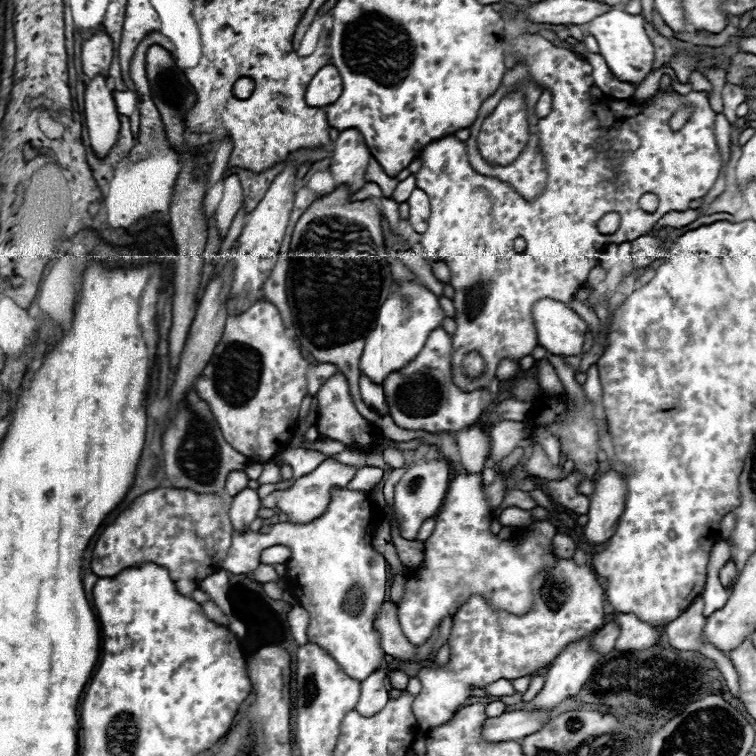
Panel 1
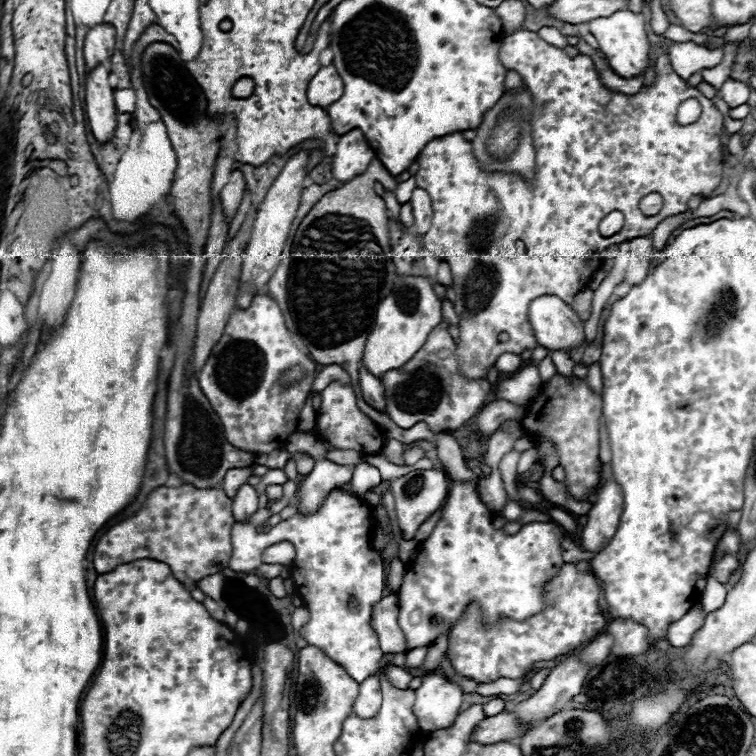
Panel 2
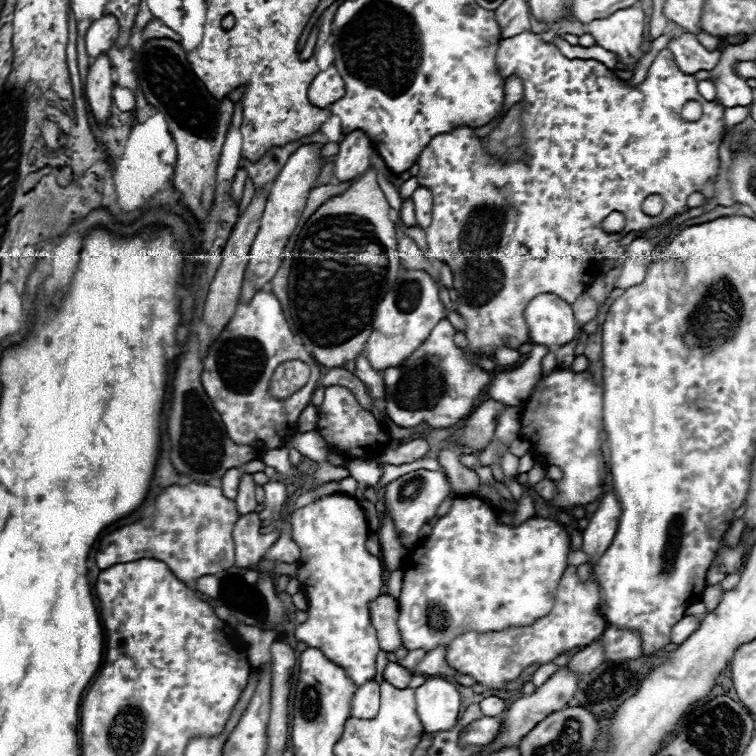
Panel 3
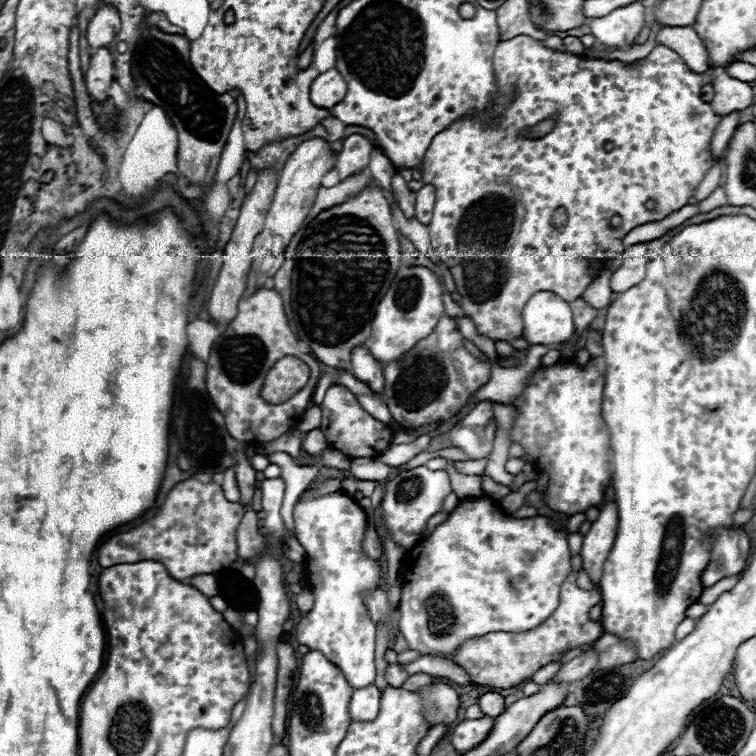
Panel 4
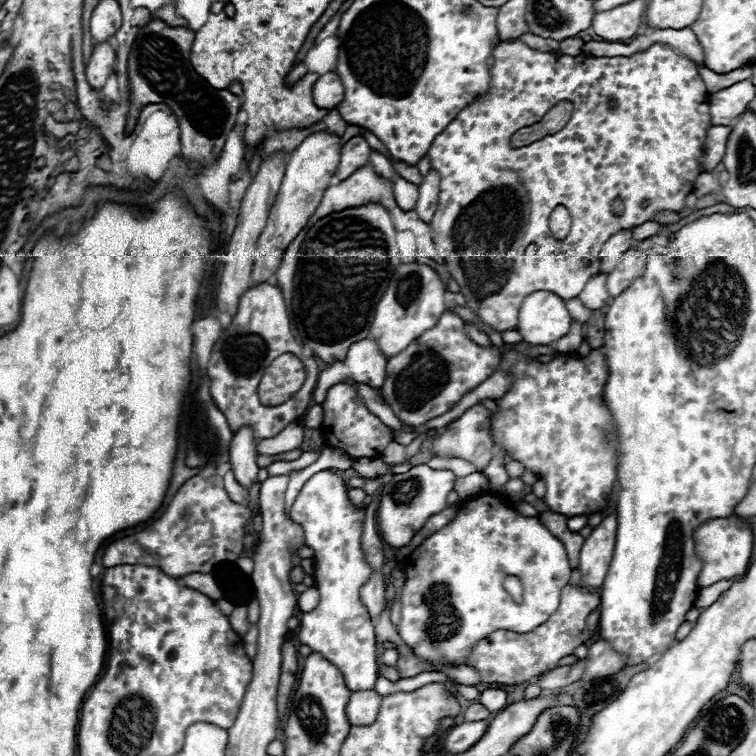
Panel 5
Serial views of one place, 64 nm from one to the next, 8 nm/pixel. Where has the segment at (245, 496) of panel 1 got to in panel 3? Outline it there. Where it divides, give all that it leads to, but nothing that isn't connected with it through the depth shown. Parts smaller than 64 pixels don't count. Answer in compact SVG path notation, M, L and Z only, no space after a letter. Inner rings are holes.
M242 474L240 478L240 486L238 486L238 496L236 496L236 508L240 514L248 514L256 510L256 496L254 496L256 484L252 480L252 474Z

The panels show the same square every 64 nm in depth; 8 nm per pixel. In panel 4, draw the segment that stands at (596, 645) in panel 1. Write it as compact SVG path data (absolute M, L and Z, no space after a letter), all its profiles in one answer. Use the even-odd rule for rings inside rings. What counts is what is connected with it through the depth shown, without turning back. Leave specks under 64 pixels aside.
M588 650L588 652L584 652L582 656L576 656L574 660L566 662L566 664L554 674L554 678L552 678L550 682L568 682L568 684L578 682L578 680L582 680L584 676L588 676L588 674L594 670L596 664L598 664L598 656L594 654L594 650Z

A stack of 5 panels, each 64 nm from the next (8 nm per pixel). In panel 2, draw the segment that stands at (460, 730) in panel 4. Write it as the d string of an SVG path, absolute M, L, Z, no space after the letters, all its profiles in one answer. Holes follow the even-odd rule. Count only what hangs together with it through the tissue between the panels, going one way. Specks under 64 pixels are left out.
M502 712L500 716L490 716L490 718L484 718L474 734L472 734L472 740L478 742L478 744L496 744L496 742L502 742L502 740L514 740L514 738L520 738L526 730L518 726L518 720L514 714L510 712Z

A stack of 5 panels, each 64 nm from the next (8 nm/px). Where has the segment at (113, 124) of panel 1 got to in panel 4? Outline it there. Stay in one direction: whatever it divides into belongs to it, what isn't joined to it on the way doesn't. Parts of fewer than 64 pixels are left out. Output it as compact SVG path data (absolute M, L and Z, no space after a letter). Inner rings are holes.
M98 48L92 58L90 58L90 66L86 70L86 88L90 92L90 96L98 102L104 102L106 96L106 88L112 82L112 70L114 70L114 58L112 52L108 48Z

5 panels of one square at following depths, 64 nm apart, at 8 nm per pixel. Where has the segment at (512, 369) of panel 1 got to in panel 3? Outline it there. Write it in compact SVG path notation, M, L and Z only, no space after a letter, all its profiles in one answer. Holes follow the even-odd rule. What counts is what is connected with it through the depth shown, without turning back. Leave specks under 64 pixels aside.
M500 348L496 352L496 362L500 366L512 366L518 358L520 358L520 352L518 350L512 350L512 348Z

